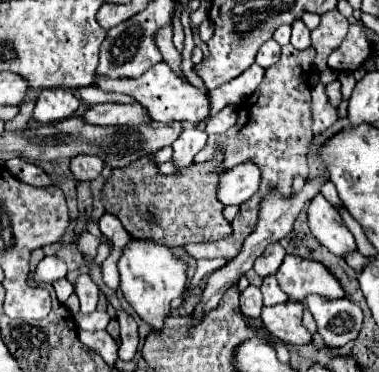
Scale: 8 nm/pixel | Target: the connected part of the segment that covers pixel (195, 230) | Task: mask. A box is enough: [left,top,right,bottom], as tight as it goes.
[101,155,231,247]

